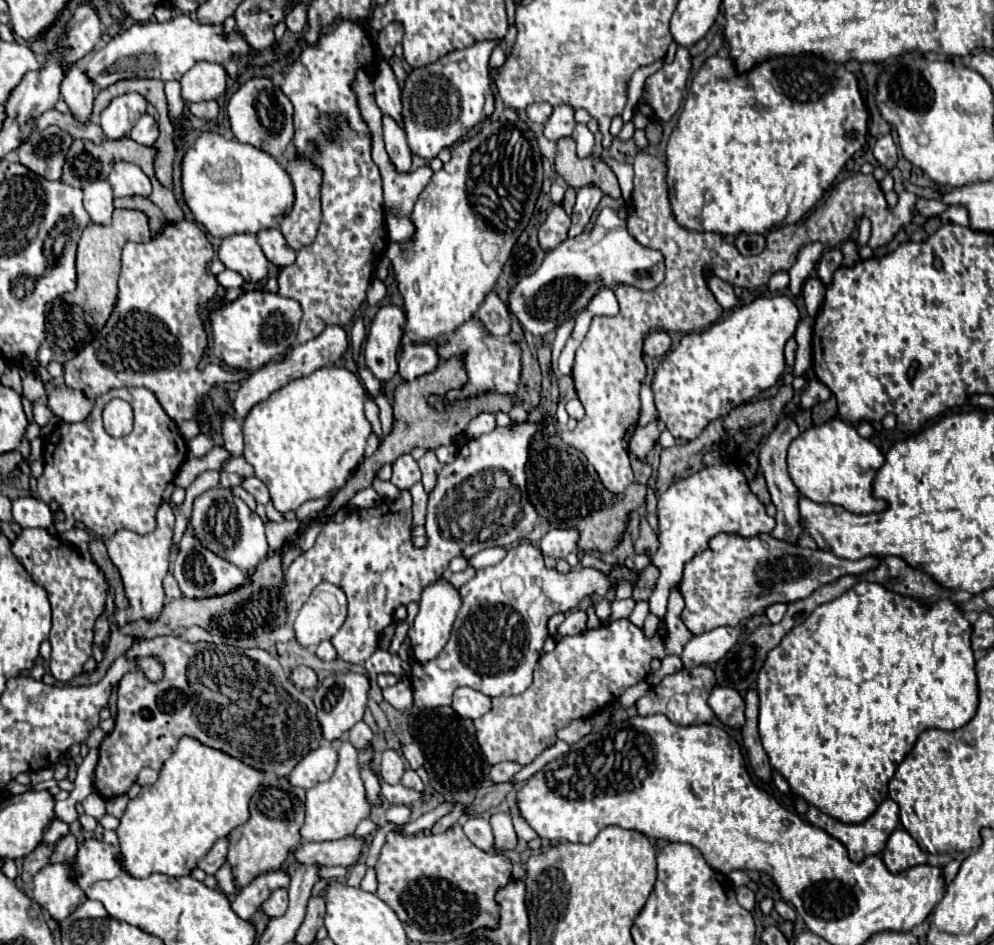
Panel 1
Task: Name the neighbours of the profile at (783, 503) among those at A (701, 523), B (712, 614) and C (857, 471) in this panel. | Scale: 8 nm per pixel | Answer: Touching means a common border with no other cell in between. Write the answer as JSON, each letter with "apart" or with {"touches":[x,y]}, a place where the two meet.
{"A":{"touches":[775,524]},"B":{"touches":[782,539]},"C":{"touches":[787,465]}}

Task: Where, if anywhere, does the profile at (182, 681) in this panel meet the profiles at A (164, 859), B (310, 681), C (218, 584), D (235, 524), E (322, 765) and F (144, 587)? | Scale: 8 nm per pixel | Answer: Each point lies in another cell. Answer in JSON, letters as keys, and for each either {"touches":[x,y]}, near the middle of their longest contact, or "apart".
{"A":{"touches":[214,749]},"B":{"touches":[301,688]},"C":"apart","D":"apart","E":{"touches":[304,757]},"F":"apart"}

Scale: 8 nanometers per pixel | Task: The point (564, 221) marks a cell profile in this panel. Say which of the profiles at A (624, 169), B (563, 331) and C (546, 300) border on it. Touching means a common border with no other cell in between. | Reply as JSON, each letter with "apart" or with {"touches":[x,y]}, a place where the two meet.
{"A":"apart","B":"apart","C":{"touches":[558,245]}}

